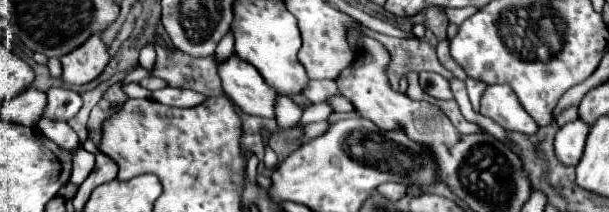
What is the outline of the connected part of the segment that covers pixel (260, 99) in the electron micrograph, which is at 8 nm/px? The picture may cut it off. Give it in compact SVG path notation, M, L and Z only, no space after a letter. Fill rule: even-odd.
M232 54L228 60L218 64L218 76L222 78L222 88L226 92L226 96L246 114L254 114L254 116L262 116L262 118L274 118L274 100L276 100L276 92L264 82L264 78L260 76L260 72L244 62L238 60L236 54Z

